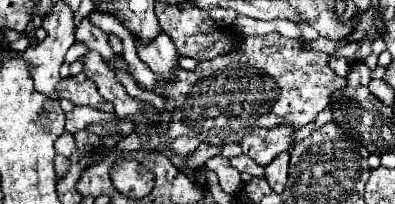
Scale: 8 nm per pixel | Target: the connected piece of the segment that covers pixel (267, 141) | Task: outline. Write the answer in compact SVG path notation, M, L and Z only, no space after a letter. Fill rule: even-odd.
M279 125L275 129L251 131L243 141L241 149L257 165L269 165L279 153L289 151L295 141L295 129L291 125Z

